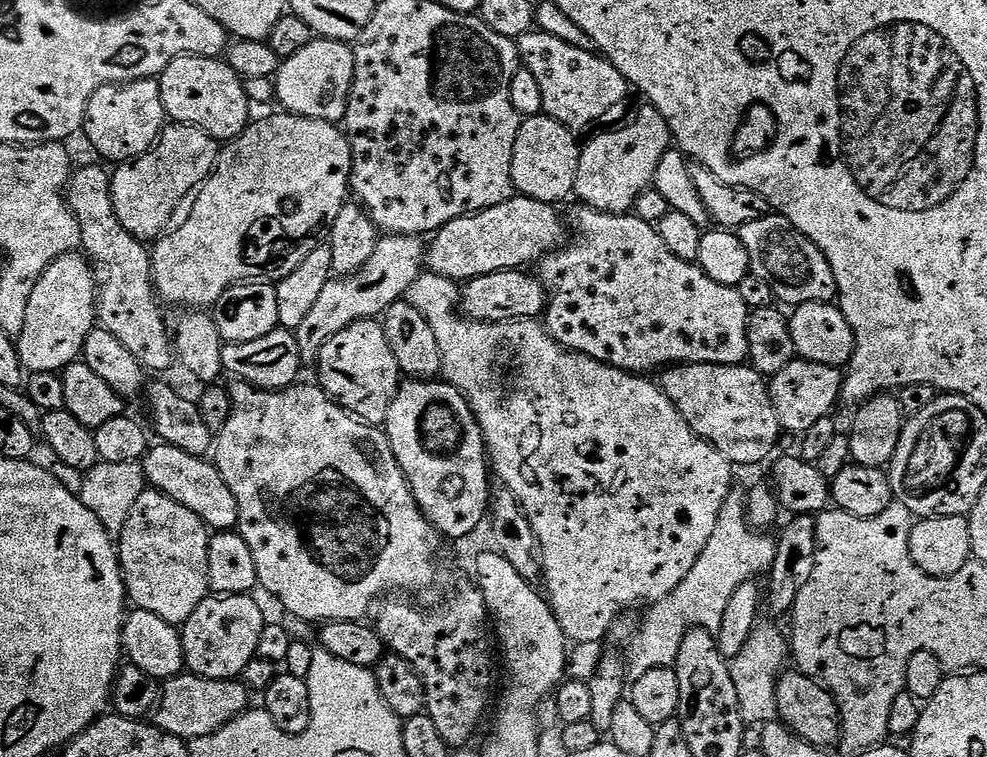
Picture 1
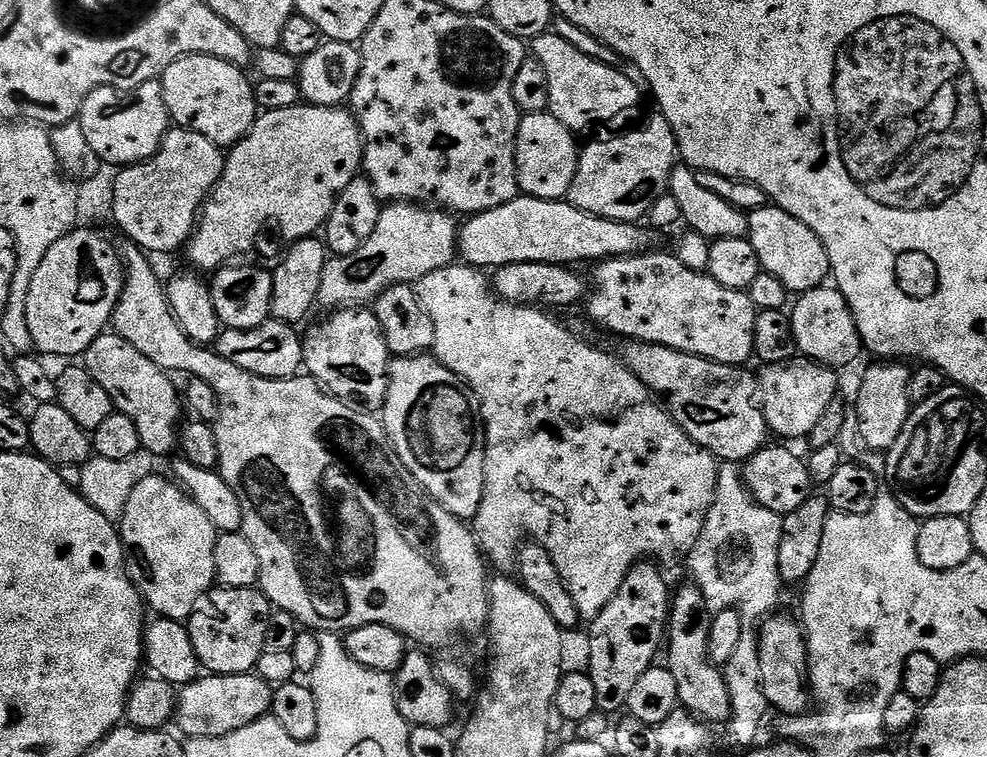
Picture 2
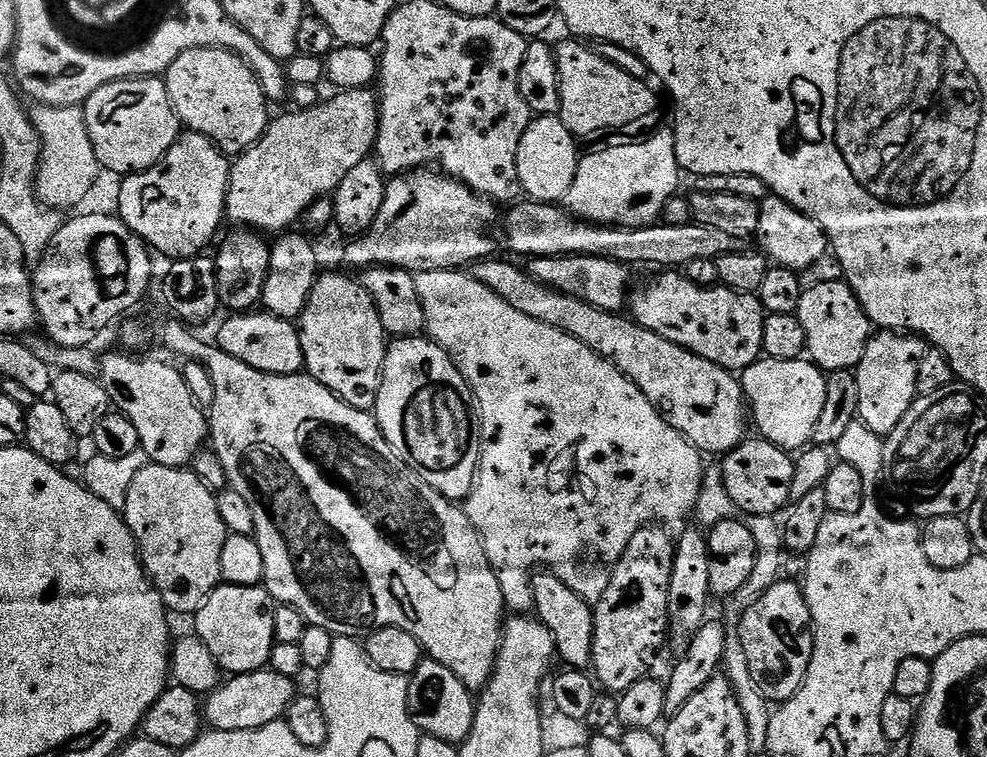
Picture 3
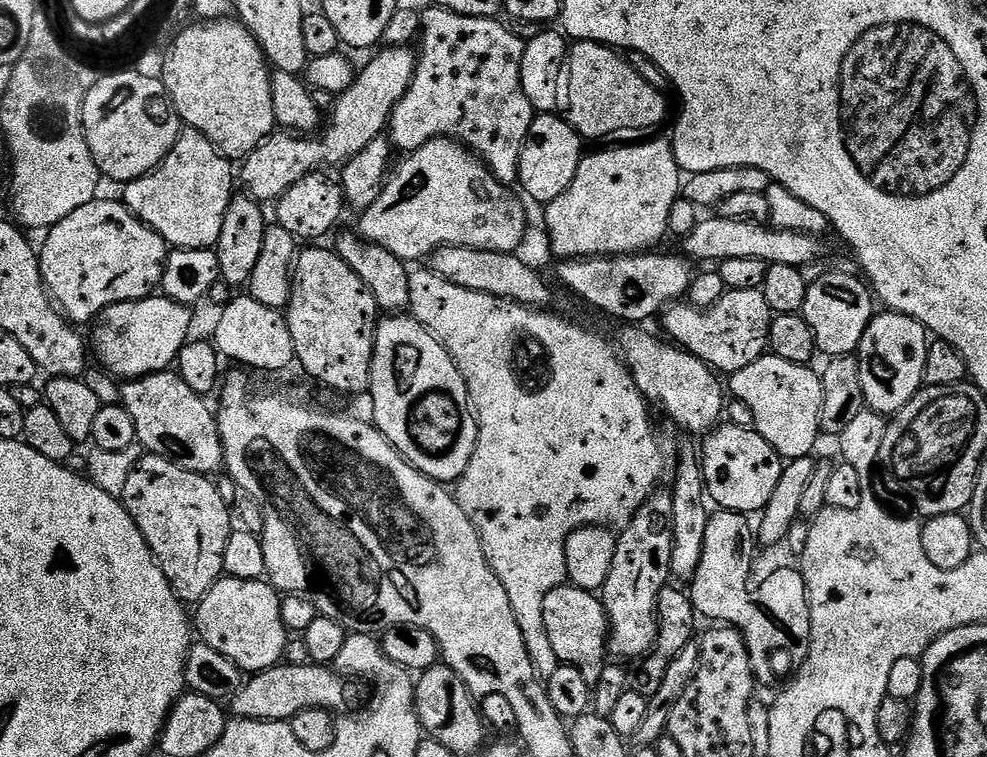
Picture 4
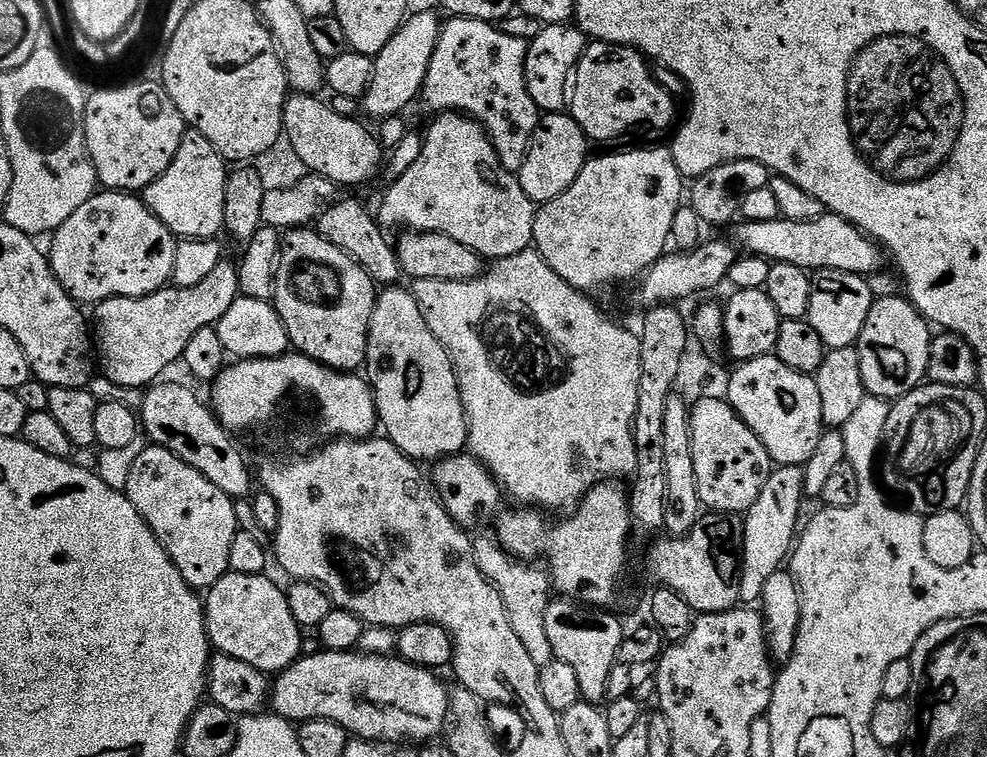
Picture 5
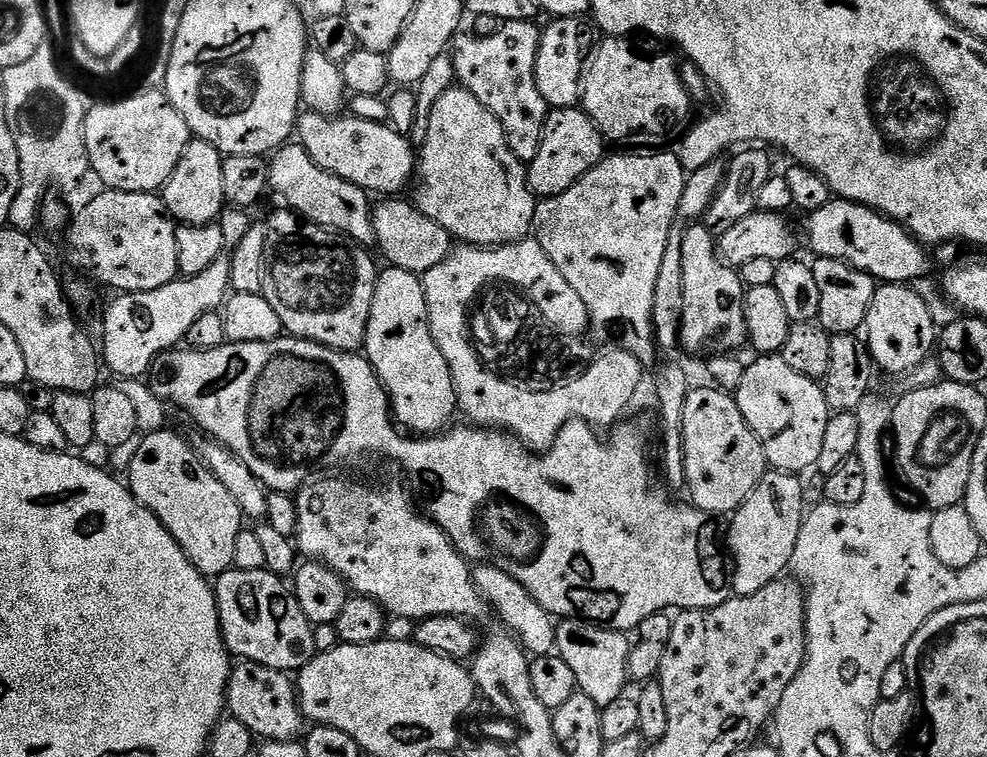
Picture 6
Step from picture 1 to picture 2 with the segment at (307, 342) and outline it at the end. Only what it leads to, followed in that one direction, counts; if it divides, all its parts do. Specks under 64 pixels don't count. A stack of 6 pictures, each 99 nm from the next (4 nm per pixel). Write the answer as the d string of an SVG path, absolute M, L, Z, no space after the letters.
M392 202L381 207L374 234L354 250L354 254L332 256L322 270L322 286L317 305L339 310L368 306L390 286L415 285L426 274L442 270L458 256L458 220L453 213L415 202Z

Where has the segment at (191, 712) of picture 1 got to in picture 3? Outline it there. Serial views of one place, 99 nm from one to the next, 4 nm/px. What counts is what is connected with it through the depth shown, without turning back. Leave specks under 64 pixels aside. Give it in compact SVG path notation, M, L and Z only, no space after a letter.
M271 670L247 672L225 679L213 692L207 693L202 711L209 729L218 732L258 730L273 724L287 713L294 695L294 681Z

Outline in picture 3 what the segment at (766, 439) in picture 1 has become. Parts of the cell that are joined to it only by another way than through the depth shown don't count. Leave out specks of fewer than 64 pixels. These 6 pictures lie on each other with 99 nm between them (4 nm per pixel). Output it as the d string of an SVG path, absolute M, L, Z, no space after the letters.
M489 258L471 265L471 275L475 276L478 282L482 282L482 286L490 286L490 290L494 290L494 294L498 294L502 302L510 302L514 310L522 310L522 314L578 338L578 342L590 346L590 350L609 360L619 372L626 374L626 378L630 378L630 382L634 382L634 386L638 386L638 390L642 390L642 394L646 394L646 398L650 398L653 406L663 414L665 422L674 426L674 430L681 432L695 448L700 449L701 453L727 454L744 443L746 401L741 381L733 373L714 362L706 362L706 358L698 358L698 354L662 338L662 334L654 334L654 330L646 330L646 326L636 323L627 315L620 312L607 312L598 306L590 306L578 298L570 298L570 294L562 294L535 280L531 271L524 269L523 272L518 265L511 264L508 260L496 259Z

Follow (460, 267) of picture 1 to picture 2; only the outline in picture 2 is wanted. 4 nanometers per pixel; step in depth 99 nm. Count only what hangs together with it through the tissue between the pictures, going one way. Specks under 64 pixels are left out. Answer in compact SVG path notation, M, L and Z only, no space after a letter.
M521 194L494 210L477 212L465 220L468 221L465 224L463 221L458 228L458 256L463 263L481 270L495 270L522 262L591 265L623 256L641 256L657 247L657 233L653 229L631 220L595 216L578 210L578 206L568 203L567 199L539 200Z

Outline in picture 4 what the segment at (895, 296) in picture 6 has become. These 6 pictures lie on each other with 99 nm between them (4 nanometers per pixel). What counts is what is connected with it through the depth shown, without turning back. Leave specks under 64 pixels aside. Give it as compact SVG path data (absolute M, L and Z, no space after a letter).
M880 311L866 326L858 349L862 394L871 411L895 414L911 402L924 384L930 333L919 320L910 318L905 312Z

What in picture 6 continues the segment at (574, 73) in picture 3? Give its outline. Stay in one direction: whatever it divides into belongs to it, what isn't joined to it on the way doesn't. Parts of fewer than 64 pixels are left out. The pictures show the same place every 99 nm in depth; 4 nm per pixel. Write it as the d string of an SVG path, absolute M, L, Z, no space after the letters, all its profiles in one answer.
M612 34L601 39L593 47L592 55L584 70L582 81L582 107L605 141L616 144L637 144L640 150L656 150L664 144L680 127L689 123L688 115L694 111L692 100L688 97L686 86L680 77L677 61L668 56L639 56L632 49L628 38Z

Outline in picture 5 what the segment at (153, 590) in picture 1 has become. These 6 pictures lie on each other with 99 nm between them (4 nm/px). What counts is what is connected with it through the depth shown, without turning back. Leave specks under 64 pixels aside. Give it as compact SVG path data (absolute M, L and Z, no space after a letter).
M148 446L135 459L124 492L138 514L142 514L142 518L189 586L197 590L210 589L230 571L230 546L234 546L238 531L234 501L225 492L218 490L218 486L214 486L210 478L198 474L194 466L186 466L186 462L182 462L182 458L178 458L168 448Z

